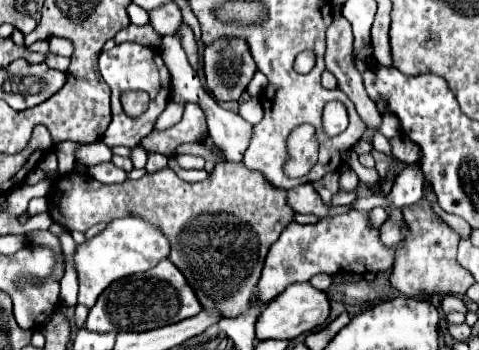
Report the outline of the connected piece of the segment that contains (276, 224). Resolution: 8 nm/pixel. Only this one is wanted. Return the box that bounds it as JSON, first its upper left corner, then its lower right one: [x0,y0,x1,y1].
[49,161,295,317]

